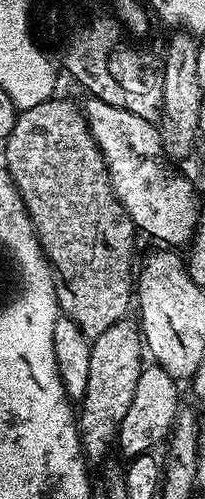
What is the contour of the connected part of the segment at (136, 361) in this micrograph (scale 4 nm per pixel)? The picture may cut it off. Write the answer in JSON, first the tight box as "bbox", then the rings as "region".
{"bbox":[79,318,143,461],"region":[[[126,318],[115,322],[115,326],[107,326],[103,334],[92,337],[91,370],[87,377],[87,390],[79,404],[79,427],[81,429],[81,451],[86,461],[101,460],[114,447],[117,427],[123,422],[123,414],[127,414],[127,406],[131,406],[131,398],[135,398],[135,386],[139,382],[139,374],[143,367],[143,337],[140,327]]]}

